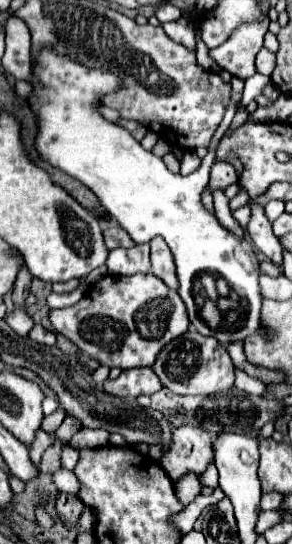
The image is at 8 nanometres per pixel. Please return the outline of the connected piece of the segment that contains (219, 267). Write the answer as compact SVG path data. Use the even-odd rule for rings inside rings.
M41 50L41 58L37 58L37 70L33 70L35 78L39 82L33 82L35 94L29 98L29 104L33 106L33 110L39 116L39 136L37 136L37 150L39 154L51 164L57 166L59 170L67 172L69 176L77 178L79 182L83 182L85 186L89 186L89 190L93 190L93 194L97 194L97 198L101 200L101 204L109 210L111 218L131 236L131 240L135 244L143 244L143 242L151 242L155 236L161 236L167 246L173 252L175 258L175 266L177 266L177 280L179 280L179 296L187 306L189 312L189 320L191 324L197 328L199 334L203 336L213 336L217 338L221 344L229 344L229 342L243 342L245 338L249 338L251 334L259 334L263 338L271 336L271 332L261 324L261 304L263 304L263 296L261 296L261 288L259 288L259 276L261 276L261 268L259 268L259 260L257 254L253 250L253 246L245 240L245 238L237 238L233 232L229 232L227 228L223 228L217 220L215 214L207 212L203 202L201 202L201 190L207 186L211 164L214 163L215 151L224 133L229 128L236 112L236 105L241 101L244 80L233 76L231 80L232 93L229 106L225 112L223 120L215 132L208 154L203 158L203 164L197 172L189 174L189 176L181 176L181 174L173 174L167 170L167 166L163 164L162 158L147 152L125 128L107 122L97 110L95 104L99 102L101 94L113 92L121 88L121 80L115 74L109 74L105 70L89 70L87 66L81 66L77 62L73 62L71 58L57 58L57 54L53 54L53 50ZM201 274L219 274L223 280L227 280L227 284L231 286L231 290L235 290L243 300L249 302L249 310L247 310L247 320L243 324L243 334L211 334L211 328L205 326L205 322L197 316L195 310L195 300L193 300L193 292L195 292L195 282L201 278Z

